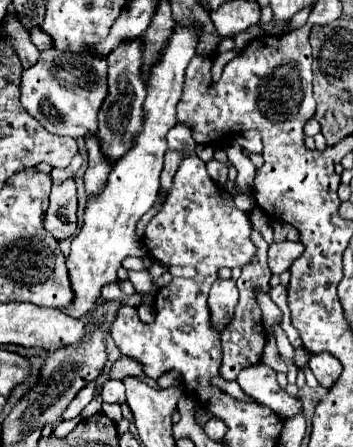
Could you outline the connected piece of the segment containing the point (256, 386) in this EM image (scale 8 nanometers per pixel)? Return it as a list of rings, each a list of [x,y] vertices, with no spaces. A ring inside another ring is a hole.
[[[250,366],[238,374],[236,382],[250,398],[268,406],[282,420],[290,420],[302,412],[302,402],[278,386],[276,372],[270,366]]]

